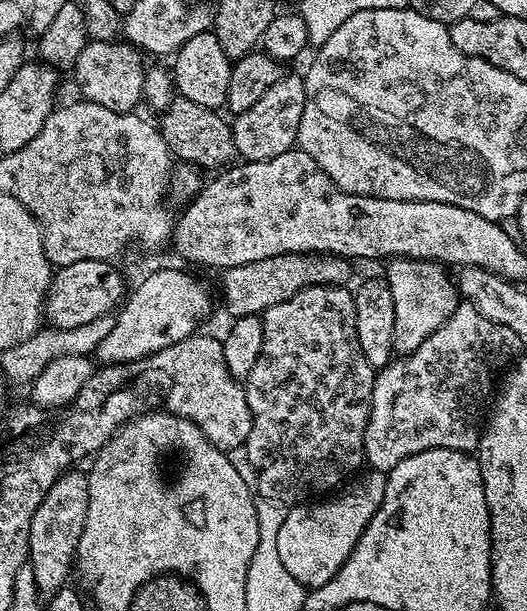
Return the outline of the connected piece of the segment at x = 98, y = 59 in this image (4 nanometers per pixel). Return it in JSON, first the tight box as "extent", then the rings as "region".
{"extent":[72,39,147,113],"region":[[[90,39],[84,45],[72,68],[74,79],[82,90],[81,98],[88,103],[104,105],[104,109],[130,113],[142,103],[142,89],[147,68],[142,67],[143,52],[125,41]]]}

